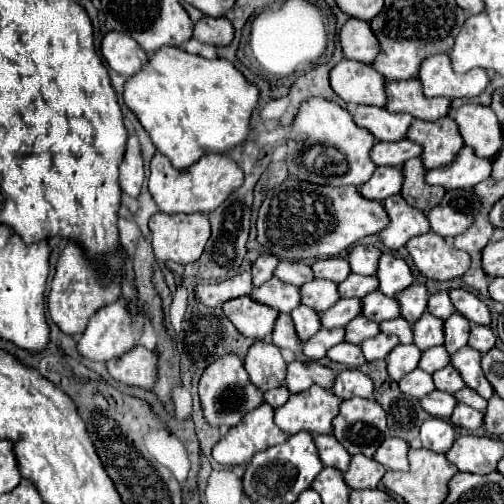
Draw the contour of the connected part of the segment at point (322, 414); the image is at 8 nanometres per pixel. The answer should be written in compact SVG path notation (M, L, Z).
M311 386L305 392L293 394L285 406L275 410L275 422L285 434L297 434L301 430L317 434L331 434L333 432L333 418L339 414L341 400L321 388Z

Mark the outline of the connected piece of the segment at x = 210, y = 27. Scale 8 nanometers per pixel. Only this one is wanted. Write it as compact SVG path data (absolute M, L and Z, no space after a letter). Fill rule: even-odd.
M203 16L193 28L193 38L213 46L229 46L233 40L233 26L227 18Z

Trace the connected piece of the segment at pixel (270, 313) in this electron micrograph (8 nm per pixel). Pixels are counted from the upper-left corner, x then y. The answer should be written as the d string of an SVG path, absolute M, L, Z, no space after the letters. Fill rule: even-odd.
M239 296L223 304L223 314L233 322L233 326L247 338L263 340L273 330L273 318L277 310L253 302L249 296Z

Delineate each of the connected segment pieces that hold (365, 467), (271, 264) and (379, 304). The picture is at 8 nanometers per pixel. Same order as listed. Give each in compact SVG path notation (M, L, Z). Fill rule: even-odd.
M357 454L351 458L351 466L345 472L345 482L349 488L377 488L383 474L385 466Z
M265 254L259 256L253 266L251 266L251 274L253 274L253 286L261 286L263 282L267 282L273 276L275 266L279 264L279 260L273 254Z
M379 290L369 292L365 298L361 298L361 314L373 322L393 320L397 318L397 300L381 294Z

